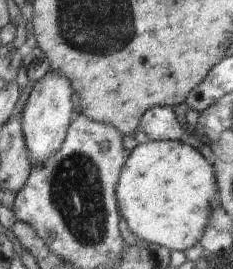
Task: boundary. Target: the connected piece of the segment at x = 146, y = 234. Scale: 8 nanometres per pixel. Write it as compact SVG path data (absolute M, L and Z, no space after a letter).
M176 140L138 144L122 168L117 202L136 238L186 252L199 243L217 197L213 167L194 147Z

